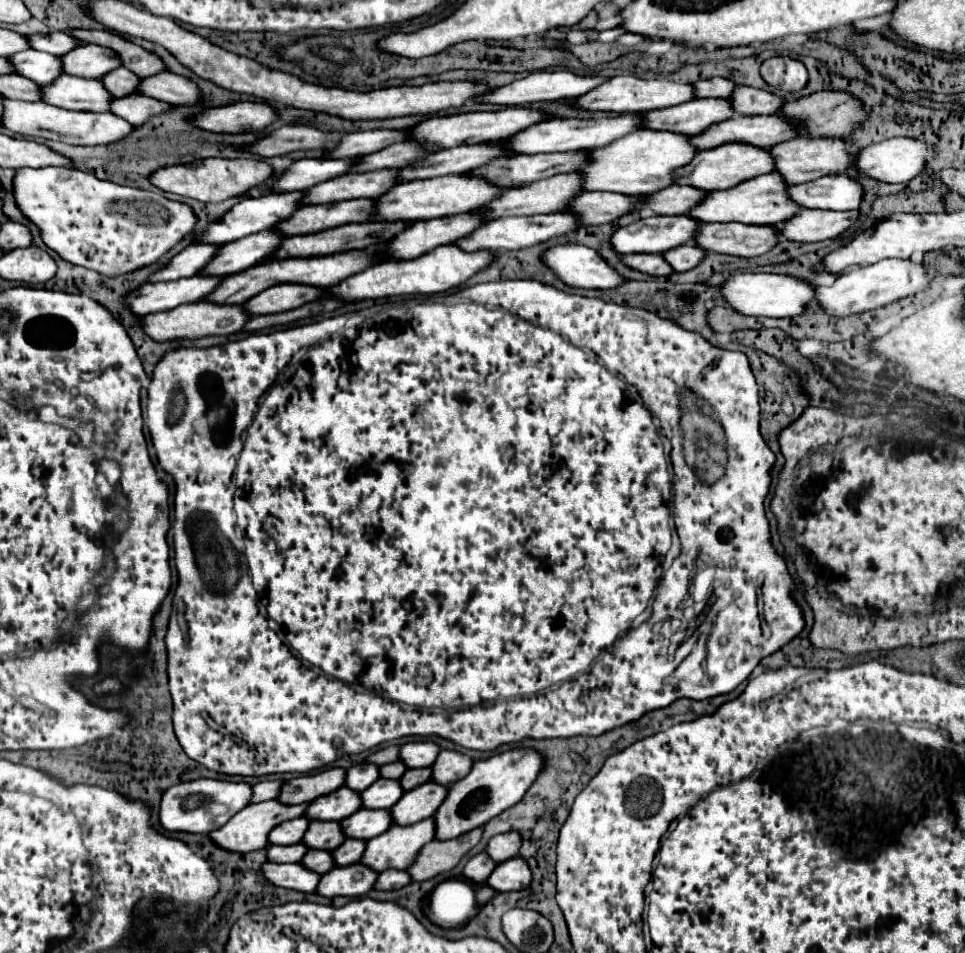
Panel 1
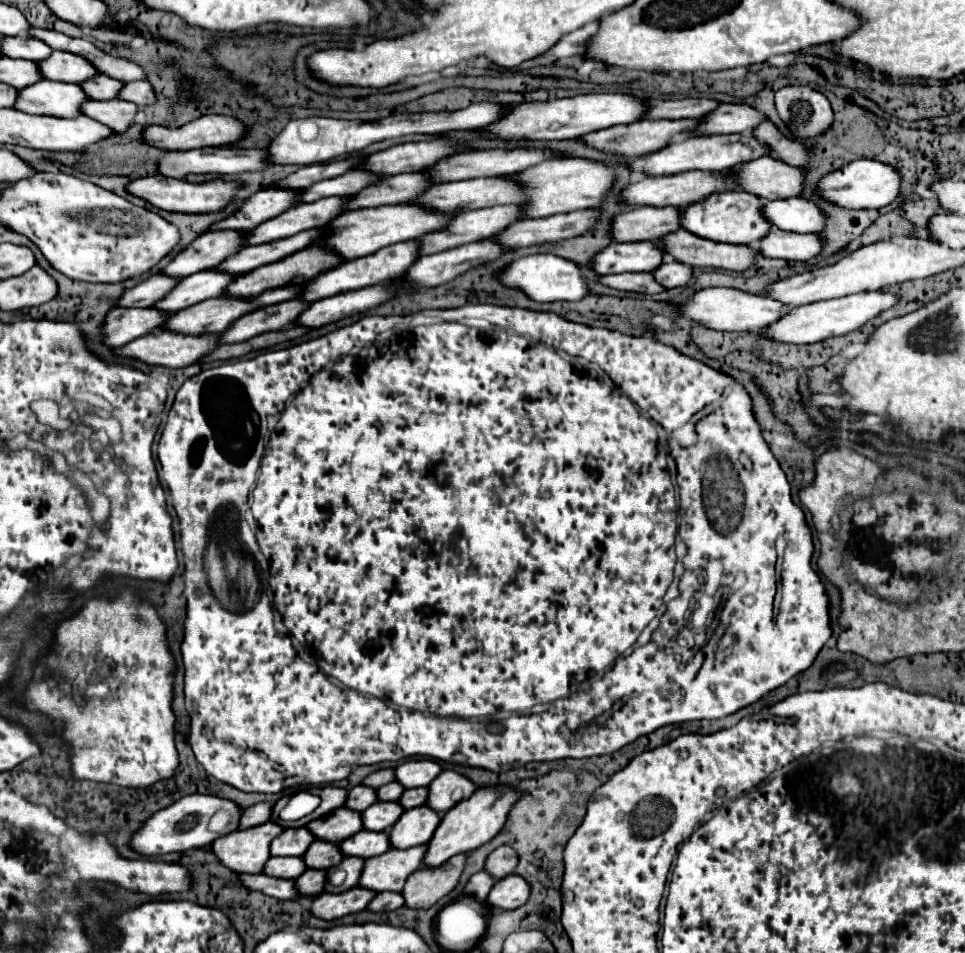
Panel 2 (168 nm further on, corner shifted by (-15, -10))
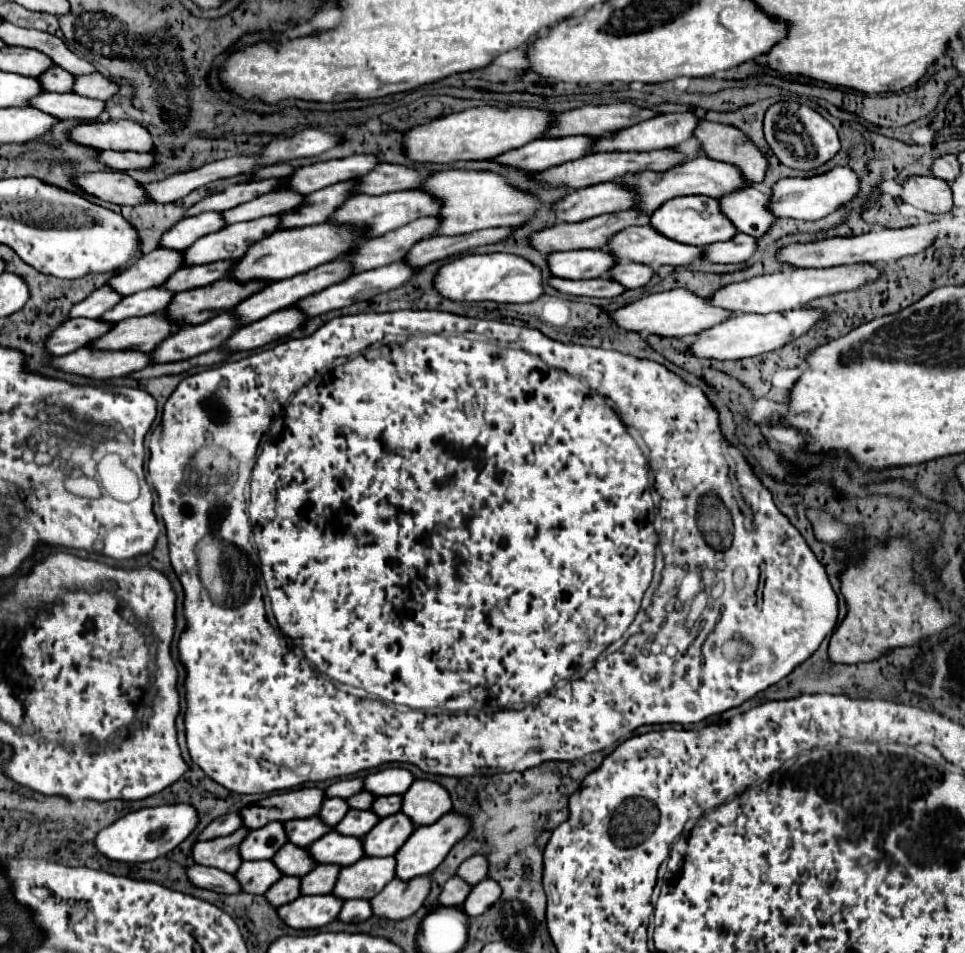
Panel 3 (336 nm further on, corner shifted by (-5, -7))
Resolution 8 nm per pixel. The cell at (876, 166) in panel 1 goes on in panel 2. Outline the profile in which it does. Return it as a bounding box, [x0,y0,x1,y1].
[818,159,902,209]

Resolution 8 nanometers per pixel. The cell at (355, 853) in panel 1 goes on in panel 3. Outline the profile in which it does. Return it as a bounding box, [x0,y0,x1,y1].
[302,864,340,896]

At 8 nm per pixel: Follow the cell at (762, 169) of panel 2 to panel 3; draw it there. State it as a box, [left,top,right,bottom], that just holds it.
[616,156,744,214]

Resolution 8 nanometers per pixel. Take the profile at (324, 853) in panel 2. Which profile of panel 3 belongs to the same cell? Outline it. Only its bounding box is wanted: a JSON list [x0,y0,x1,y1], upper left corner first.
[272,842,316,878]

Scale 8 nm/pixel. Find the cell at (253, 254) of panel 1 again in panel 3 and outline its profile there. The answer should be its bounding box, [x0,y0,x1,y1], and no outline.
[100,288,174,324]

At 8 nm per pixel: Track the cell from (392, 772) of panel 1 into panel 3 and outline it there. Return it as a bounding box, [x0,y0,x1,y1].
[346,790,374,810]

